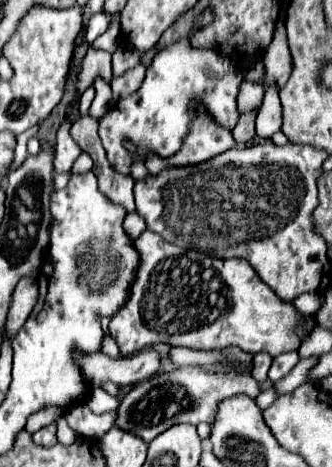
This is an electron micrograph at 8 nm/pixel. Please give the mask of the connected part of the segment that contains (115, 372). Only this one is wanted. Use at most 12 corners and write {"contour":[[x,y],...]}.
{"contour":[[75,351],[89,385],[135,385],[157,373],[159,353],[113,359]]}

